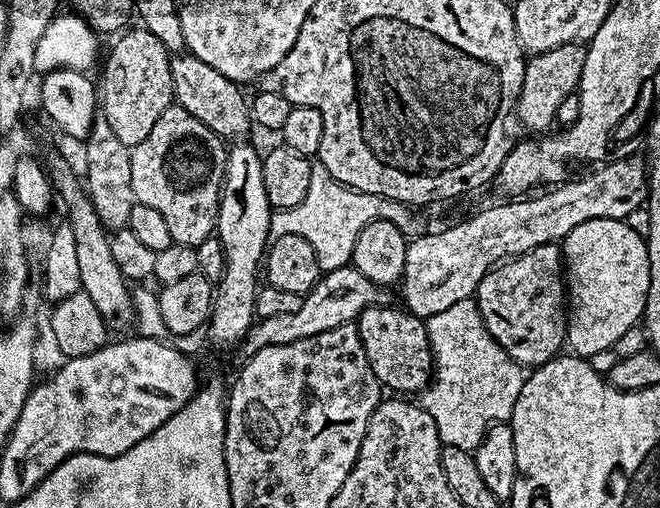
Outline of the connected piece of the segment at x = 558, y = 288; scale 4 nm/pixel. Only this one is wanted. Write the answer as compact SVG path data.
M559 243L534 246L526 254L497 264L476 287L474 299L486 330L511 360L525 366L539 366L565 347L566 269Z

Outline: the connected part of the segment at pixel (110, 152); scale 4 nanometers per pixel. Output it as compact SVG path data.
M100 114L97 115L91 130L88 131L82 147L84 147L82 180L98 218L109 230L125 227L130 218L130 210L137 203L130 178L132 154L129 145L123 144L114 135L114 129L110 127L110 122L106 122L104 115Z

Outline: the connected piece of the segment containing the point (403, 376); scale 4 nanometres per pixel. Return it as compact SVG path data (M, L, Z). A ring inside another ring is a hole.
M388 307L367 308L361 313L360 319L355 321L362 346L366 350L366 358L370 358L370 366L385 389L393 388L396 394L419 393L422 386L429 383L434 372L428 325L421 317L407 310Z

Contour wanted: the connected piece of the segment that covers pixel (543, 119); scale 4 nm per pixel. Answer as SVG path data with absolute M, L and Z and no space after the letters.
M583 43L566 44L558 46L554 50L537 52L527 57L524 72L522 90L516 100L514 116L528 130L542 134L549 125L555 123L555 116L559 102L570 93L577 91L579 87L582 66L586 66L587 47Z

